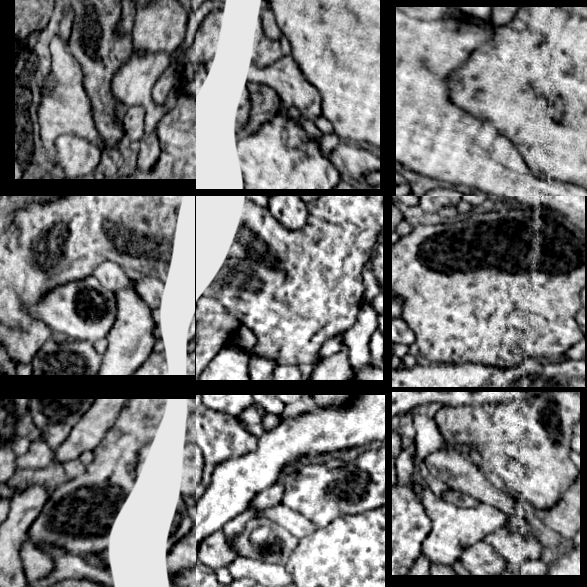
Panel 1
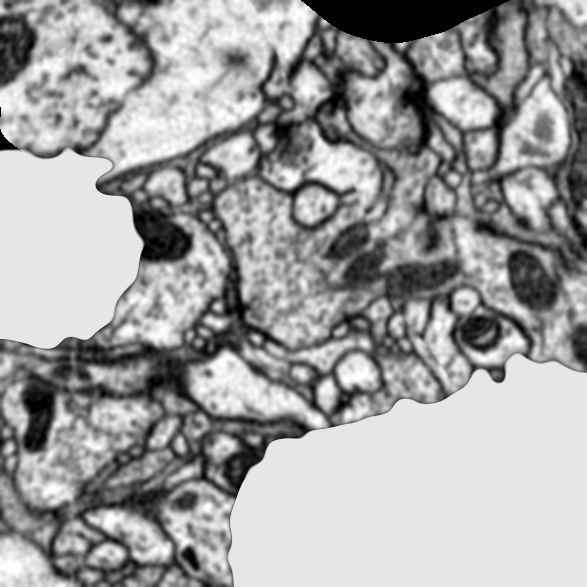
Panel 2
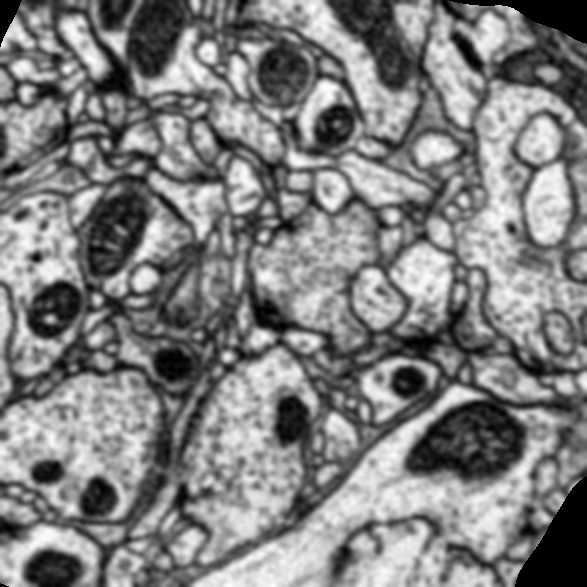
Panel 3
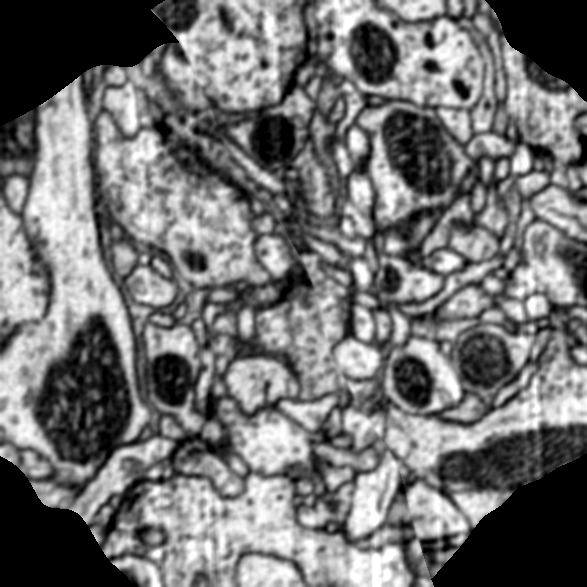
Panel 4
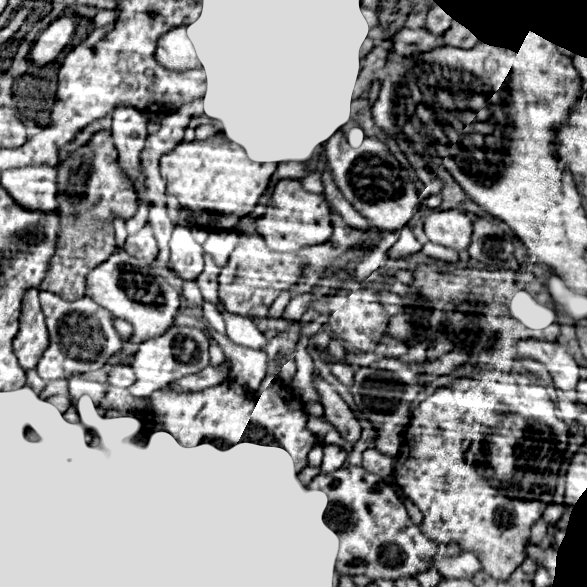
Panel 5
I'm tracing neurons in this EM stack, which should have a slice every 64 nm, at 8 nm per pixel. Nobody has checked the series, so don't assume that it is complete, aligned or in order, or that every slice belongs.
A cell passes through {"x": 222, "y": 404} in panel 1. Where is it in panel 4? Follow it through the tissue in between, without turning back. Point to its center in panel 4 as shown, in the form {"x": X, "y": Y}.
{"x": 397, "y": 279}

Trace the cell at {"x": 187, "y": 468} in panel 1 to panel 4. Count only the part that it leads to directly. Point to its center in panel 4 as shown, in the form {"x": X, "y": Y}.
{"x": 446, "y": 260}

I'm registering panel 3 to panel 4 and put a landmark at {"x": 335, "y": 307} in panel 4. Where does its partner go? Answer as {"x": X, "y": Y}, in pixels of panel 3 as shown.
{"x": 299, "y": 235}

